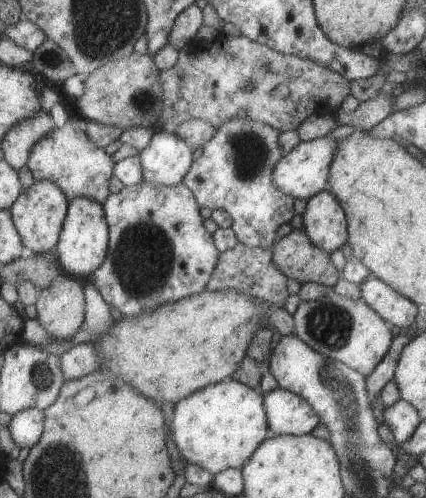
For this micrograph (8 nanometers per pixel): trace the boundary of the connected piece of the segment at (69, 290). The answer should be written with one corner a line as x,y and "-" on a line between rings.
62,274
59,284
39,291
36,312
42,328
54,338
72,339
87,322
84,286
71,275

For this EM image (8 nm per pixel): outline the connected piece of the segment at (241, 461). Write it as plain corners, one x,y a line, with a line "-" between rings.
231,378
217,384
210,384
178,402
168,428
170,428
172,442
178,447
181,457
188,463
202,466
213,476
227,469
241,470
244,464
250,460
250,456
256,452
258,446
264,440
275,436
275,433
268,427
264,395

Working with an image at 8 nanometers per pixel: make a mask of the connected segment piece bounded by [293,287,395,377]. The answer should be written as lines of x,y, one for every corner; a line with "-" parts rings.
326,287
326,294
318,300
300,302
298,310
294,312
295,334
306,342
313,350
334,361
342,362
366,377
384,359
389,352
392,336
391,325
384,321
363,299
353,299
336,294
333,287

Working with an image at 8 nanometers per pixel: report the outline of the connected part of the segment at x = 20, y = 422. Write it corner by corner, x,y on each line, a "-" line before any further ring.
28,408
12,416
9,425
12,439
20,449
34,447
44,431
44,412
38,408

